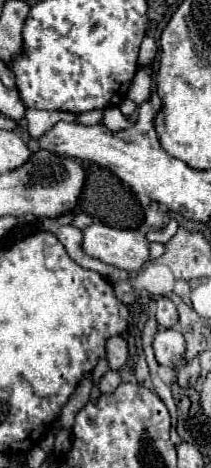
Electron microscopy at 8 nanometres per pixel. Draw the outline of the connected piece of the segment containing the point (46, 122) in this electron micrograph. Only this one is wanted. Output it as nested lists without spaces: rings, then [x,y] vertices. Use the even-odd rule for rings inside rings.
[[[27,109],[25,113],[27,129],[30,137],[37,138],[44,135],[57,123],[57,121],[76,121],[76,115],[67,111],[39,111],[39,109]]]

